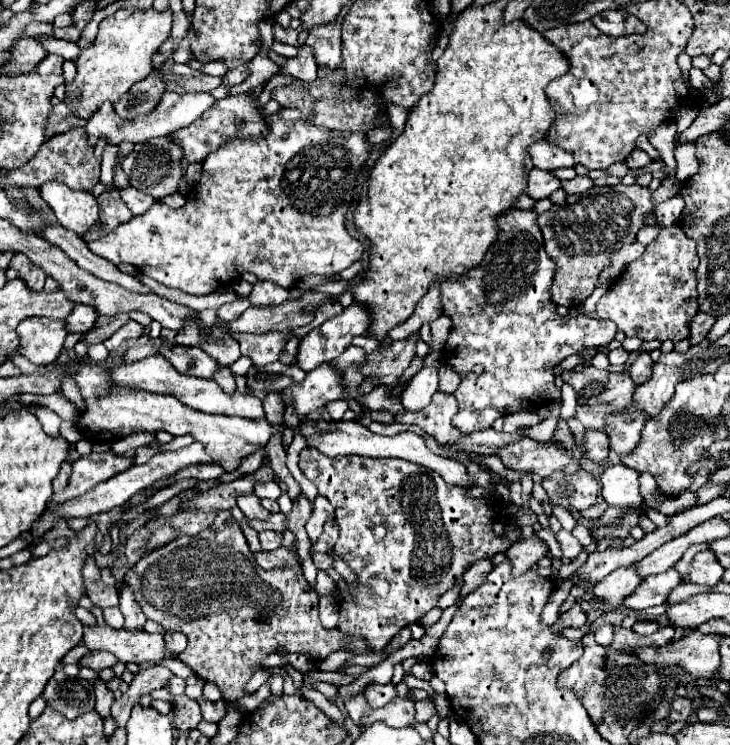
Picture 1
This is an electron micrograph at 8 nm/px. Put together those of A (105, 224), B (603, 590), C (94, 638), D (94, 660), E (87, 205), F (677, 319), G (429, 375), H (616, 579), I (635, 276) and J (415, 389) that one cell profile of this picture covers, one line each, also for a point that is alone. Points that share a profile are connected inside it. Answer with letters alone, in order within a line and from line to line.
A
B H
C
D
E
F I
G J

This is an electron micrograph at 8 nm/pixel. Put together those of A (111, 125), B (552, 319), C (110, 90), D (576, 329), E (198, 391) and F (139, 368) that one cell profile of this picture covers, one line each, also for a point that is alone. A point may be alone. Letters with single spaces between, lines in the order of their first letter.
A
B D
C
E F

